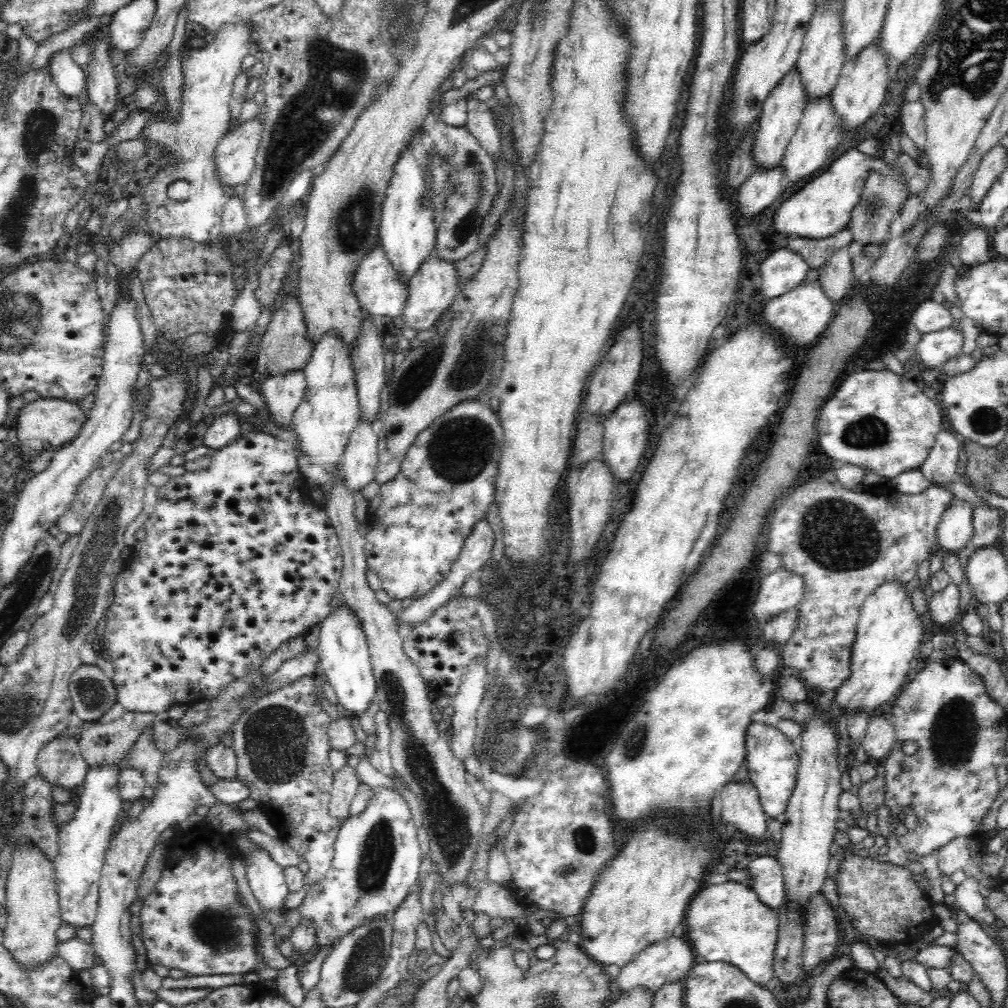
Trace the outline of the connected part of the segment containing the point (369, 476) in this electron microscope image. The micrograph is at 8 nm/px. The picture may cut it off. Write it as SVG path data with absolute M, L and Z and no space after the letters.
M358 418L340 458L339 470L350 490L360 490L374 480L379 463L378 434L372 431L372 420Z

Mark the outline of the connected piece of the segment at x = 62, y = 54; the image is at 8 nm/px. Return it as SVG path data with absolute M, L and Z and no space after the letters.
M68 49L57 51L47 66L50 77L66 97L84 99L86 76L84 70L73 62Z

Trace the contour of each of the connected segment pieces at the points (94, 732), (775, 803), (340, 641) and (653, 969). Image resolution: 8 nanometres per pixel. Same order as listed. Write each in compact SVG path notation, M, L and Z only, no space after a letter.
M126 711L116 720L87 725L77 736L84 761L89 766L122 762L144 726L158 717L152 713Z
M753 721L746 726L744 744L749 781L758 791L760 806L765 817L782 818L797 781L798 748L776 727Z
M343 603L336 609L332 608L330 615L315 627L313 635L318 639L319 644L316 650L319 668L326 673L328 681L335 690L337 700L351 712L351 715L360 716L370 706L372 696L376 694L377 689L375 675L369 661L370 649L360 619Z
M670 937L665 941L660 941L647 946L639 952L630 962L620 969L616 984L620 993L629 993L633 988L644 987L646 991L653 994L660 990L665 984L674 984L683 981L685 976L695 964L692 956L692 949L686 941L686 937Z

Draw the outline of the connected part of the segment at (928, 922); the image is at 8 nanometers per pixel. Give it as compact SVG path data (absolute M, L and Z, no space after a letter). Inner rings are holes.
M858 854L844 855L834 875L834 883L840 906L853 930L859 934L861 942L874 939L884 948L893 948L897 944L914 942L938 925L932 910L934 904L930 901L924 885L914 880L915 875L910 869L889 861L881 862L870 857L861 857Z

